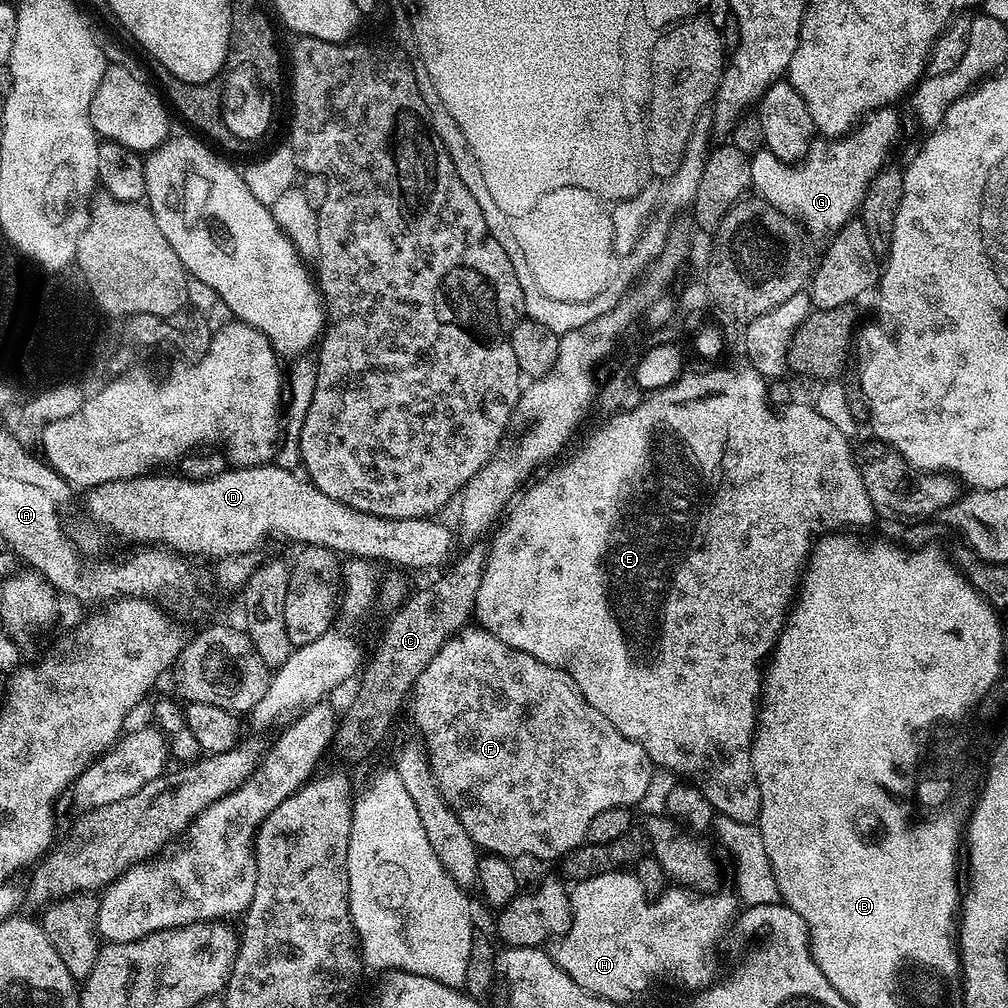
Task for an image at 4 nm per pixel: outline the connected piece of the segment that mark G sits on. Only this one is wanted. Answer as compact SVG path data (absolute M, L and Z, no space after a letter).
M892 106L877 108L876 111L869 112L855 130L839 138L817 139L809 148L808 155L797 164L786 164L767 150L751 153L751 191L759 199L765 200L770 206L774 206L805 229L817 228L820 232L835 234L841 226L859 213L860 204L864 200L870 182L889 163L888 155L900 140L900 116L895 112L896 110Z

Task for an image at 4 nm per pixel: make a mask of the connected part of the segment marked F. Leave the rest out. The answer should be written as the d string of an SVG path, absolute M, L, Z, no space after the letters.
M465 626L459 632L452 633L450 639L438 650L438 654L430 658L426 670L422 670L422 674L412 686L410 708L411 704L412 720L424 739L422 748L442 798L458 816L458 822L464 825L476 847L494 856L517 858L516 856L524 855L533 856L536 860L559 861L585 843L586 826L590 818L594 818L594 814L602 814L602 810L611 808L632 808L639 805L654 771L652 759L648 757L646 750L642 750L638 742L630 742L630 738L618 734L618 730L610 726L609 720L598 714L598 710L594 710L594 706L590 706L586 698L582 698L570 674L554 666L546 666L546 662L538 662L530 658L530 654L514 646L506 646L506 642L494 638L479 626Z

